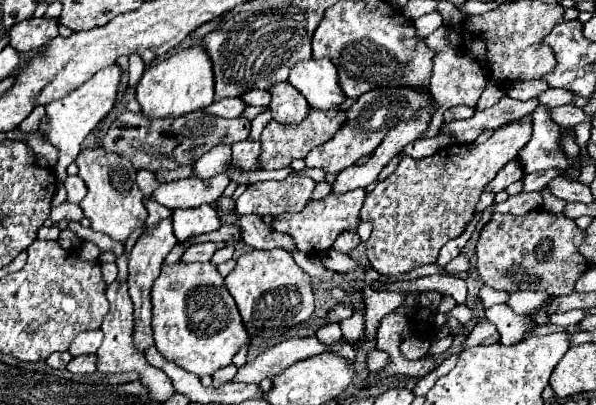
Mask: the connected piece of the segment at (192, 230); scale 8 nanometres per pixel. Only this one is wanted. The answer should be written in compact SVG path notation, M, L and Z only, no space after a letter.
M200 205L192 209L174 209L172 227L178 241L188 241L190 237L220 229L220 221L210 205Z

